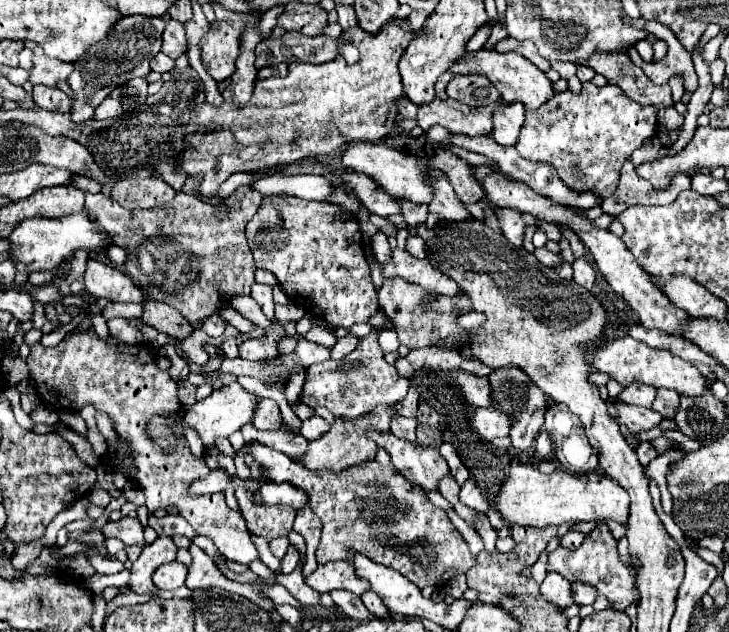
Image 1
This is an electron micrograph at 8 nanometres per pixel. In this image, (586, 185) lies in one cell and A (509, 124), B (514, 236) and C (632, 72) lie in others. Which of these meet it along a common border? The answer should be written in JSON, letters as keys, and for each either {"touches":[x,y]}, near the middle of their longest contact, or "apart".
{"A":{"touches":[521,128]},"B":"apart","C":{"touches":[643,104]}}

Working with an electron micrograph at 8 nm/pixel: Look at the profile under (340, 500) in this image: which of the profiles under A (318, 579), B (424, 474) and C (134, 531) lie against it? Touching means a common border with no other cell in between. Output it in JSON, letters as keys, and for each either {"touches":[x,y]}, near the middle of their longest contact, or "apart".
{"A":{"touches":[333,560]},"B":{"touches":[407,479]},"C":"apart"}

